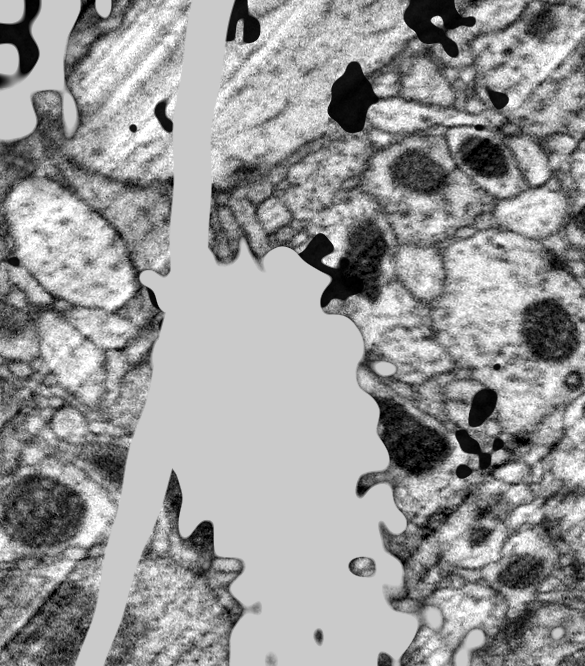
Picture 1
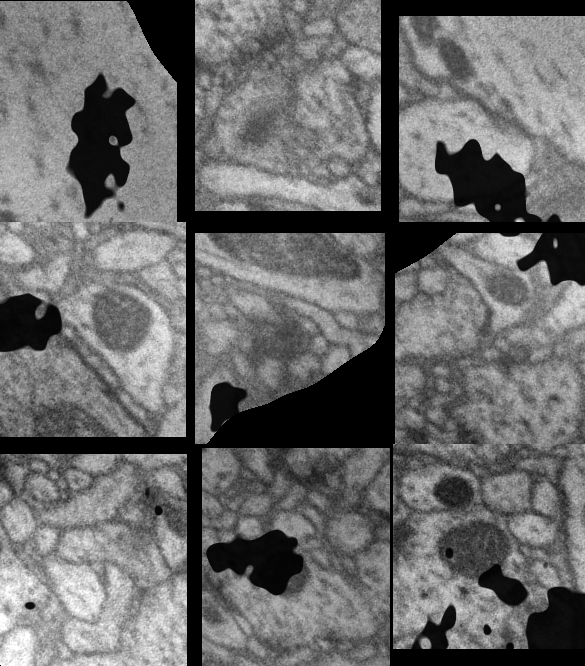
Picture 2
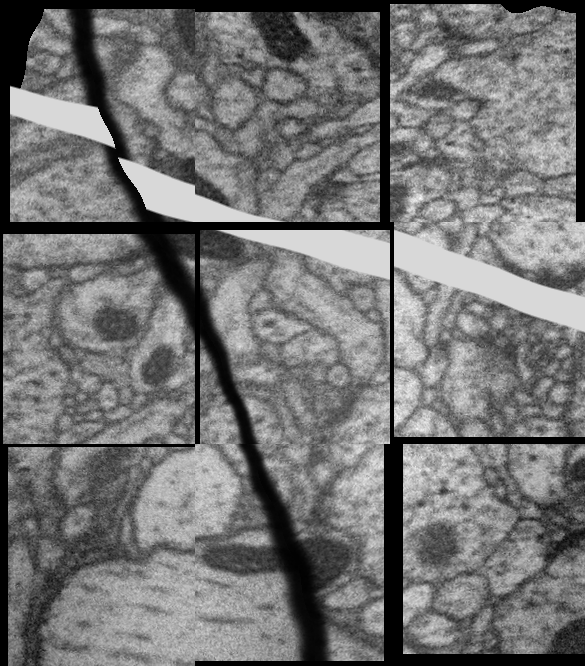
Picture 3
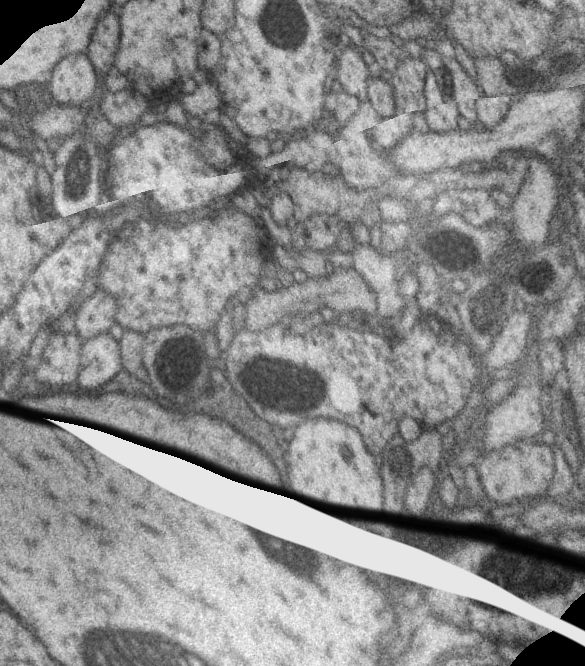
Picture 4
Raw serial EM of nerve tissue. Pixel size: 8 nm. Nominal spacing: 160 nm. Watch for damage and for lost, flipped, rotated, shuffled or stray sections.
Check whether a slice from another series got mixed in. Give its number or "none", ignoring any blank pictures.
none

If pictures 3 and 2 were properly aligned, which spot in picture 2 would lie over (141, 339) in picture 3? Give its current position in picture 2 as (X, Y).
(119, 281)

